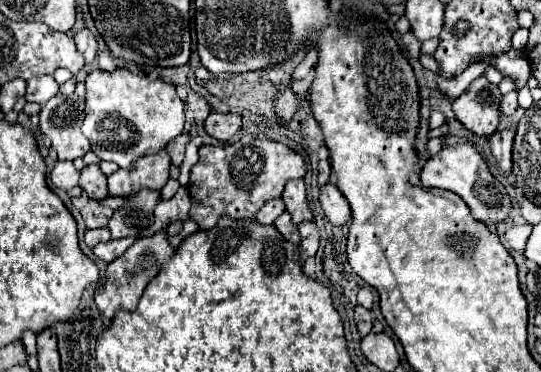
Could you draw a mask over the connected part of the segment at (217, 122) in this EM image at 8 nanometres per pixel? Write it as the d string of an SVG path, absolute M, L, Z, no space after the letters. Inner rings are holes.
M211 112L205 120L205 132L221 142L229 142L239 128L241 128L241 116L233 112L229 114Z

